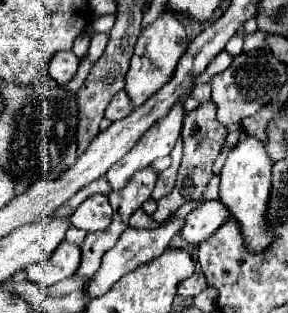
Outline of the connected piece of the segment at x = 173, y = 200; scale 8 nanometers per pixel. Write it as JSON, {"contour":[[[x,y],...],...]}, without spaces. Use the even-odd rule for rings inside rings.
{"contour":[[[207,100],[203,104],[199,104],[195,110],[191,110],[187,116],[185,116],[185,122],[183,122],[183,138],[185,138],[185,152],[183,152],[183,162],[181,162],[181,168],[179,168],[179,178],[175,182],[175,188],[169,196],[161,198],[157,202],[157,212],[153,214],[153,218],[157,222],[165,222],[181,204],[185,202],[191,202],[191,200],[199,200],[203,196],[203,192],[207,190],[207,184],[209,184],[209,178],[213,174],[213,162],[221,150],[221,144],[227,136],[227,128],[221,126],[221,122],[217,122],[215,118],[215,102],[213,100]]]}

